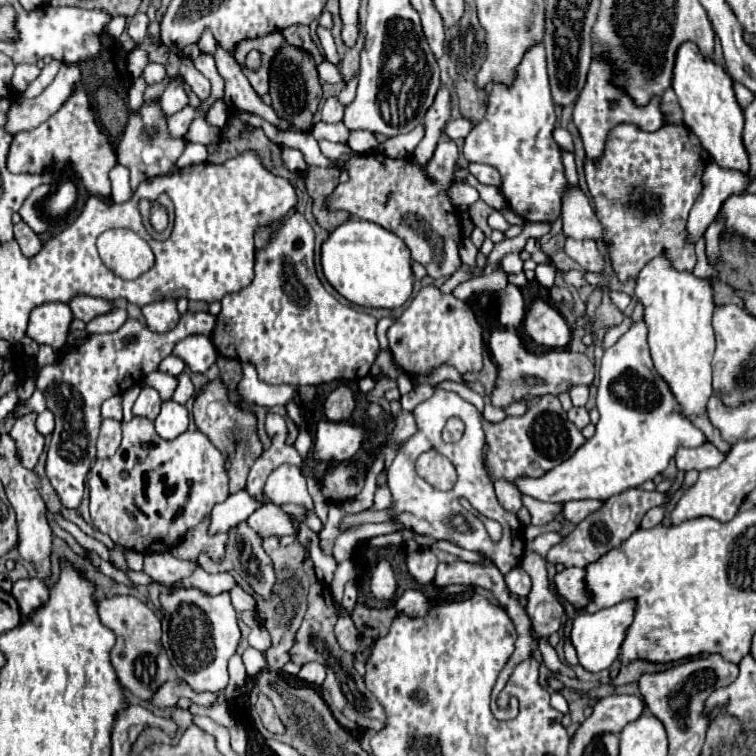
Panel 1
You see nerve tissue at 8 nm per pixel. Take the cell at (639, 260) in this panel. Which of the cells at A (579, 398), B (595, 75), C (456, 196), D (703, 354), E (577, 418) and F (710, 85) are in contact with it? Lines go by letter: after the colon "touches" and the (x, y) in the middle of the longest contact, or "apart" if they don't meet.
A: apart
B: touches (619, 125)
C: apart
D: touches (671, 262)
E: apart
F: touches (699, 141)

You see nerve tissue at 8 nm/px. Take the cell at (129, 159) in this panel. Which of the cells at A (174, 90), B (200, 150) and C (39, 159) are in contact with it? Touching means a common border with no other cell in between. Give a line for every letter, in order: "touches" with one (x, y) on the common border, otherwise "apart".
A: touches (160, 109)
B: touches (180, 154)
C: touches (115, 154)

